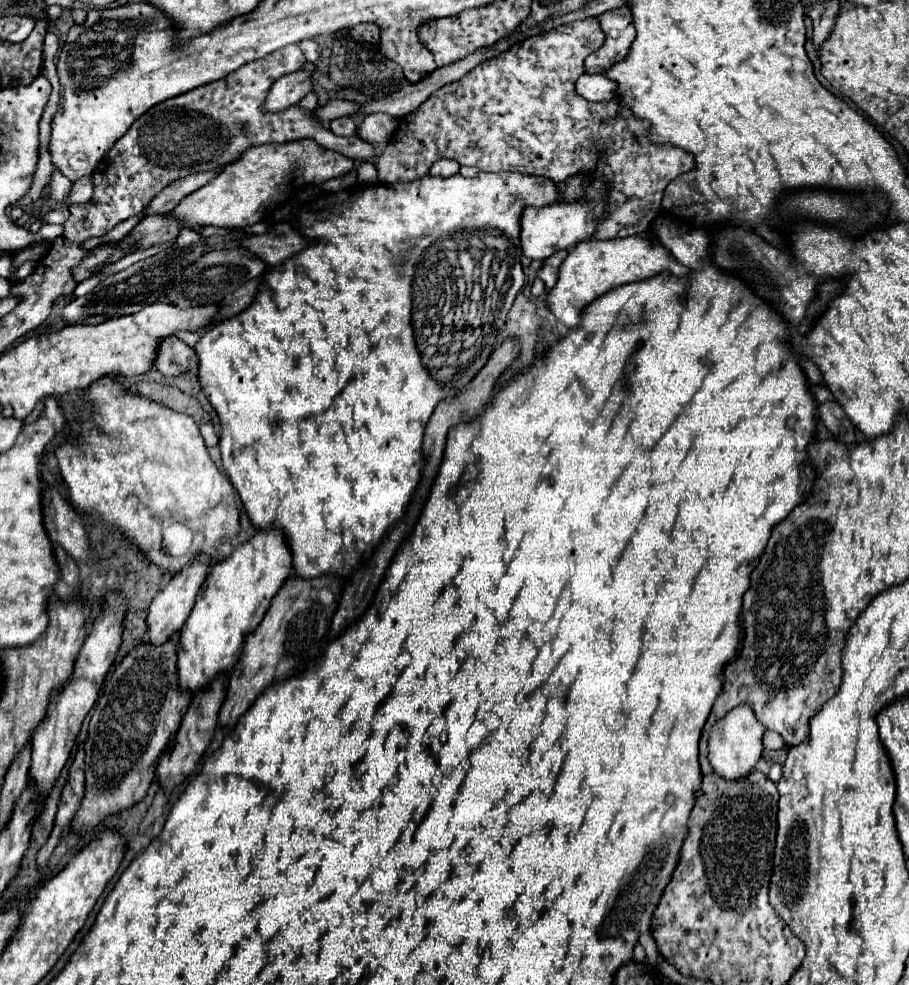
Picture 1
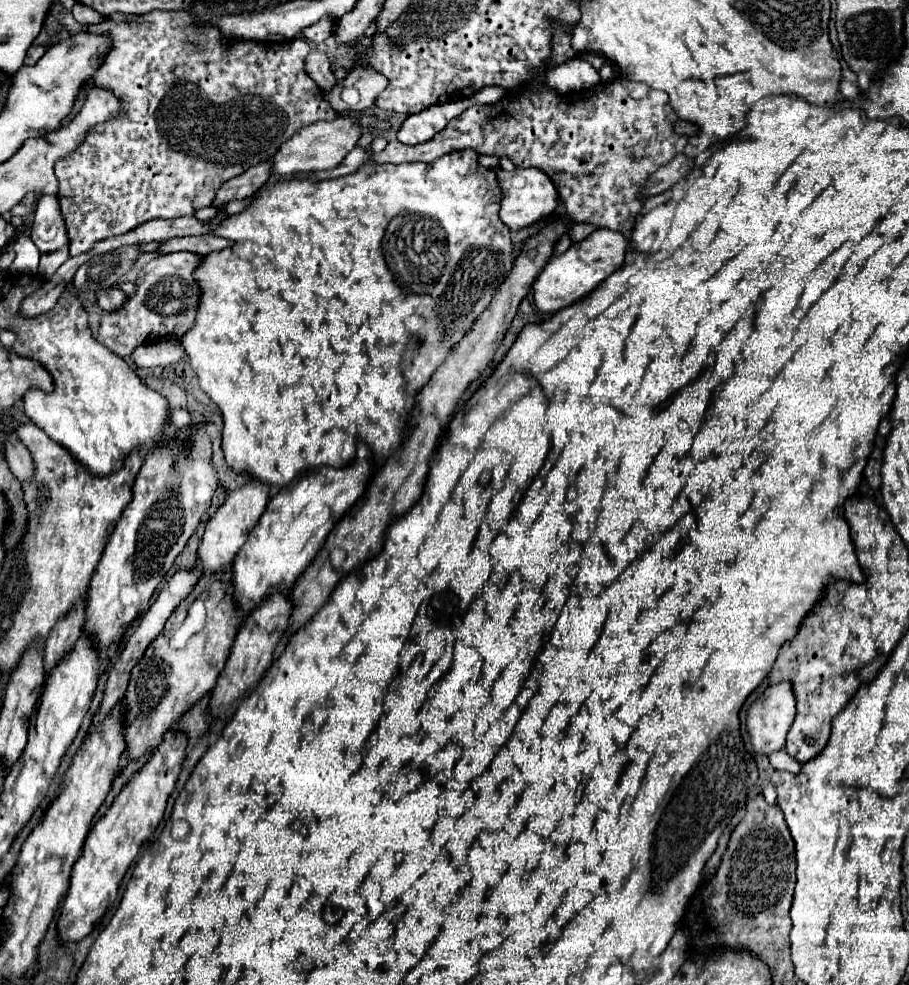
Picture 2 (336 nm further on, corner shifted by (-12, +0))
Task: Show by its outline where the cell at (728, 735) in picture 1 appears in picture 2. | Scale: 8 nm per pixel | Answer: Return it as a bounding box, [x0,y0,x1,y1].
[746,682,796,756]

